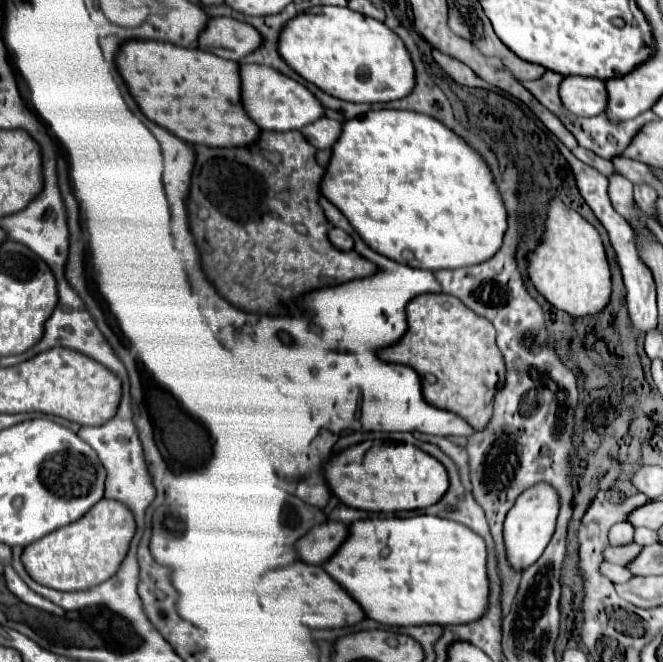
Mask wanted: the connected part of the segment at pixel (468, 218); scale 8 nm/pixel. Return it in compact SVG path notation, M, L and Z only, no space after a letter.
M382 109L382 111L370 111L366 115L354 117L350 121L344 123L344 131L340 135L340 139L334 145L334 155L332 161L328 165L328 171L324 175L324 197L328 197L352 223L352 227L360 233L360 237L380 255L410 265L410 267L420 267L420 269L428 269L428 271L438 271L438 269L458 269L458 267L470 267L470 265L478 265L488 261L492 255L496 255L496 251L502 247L502 237L508 229L508 213L506 213L506 205L502 201L502 195L496 187L494 175L486 163L486 159L474 149L470 147L460 135L456 135L452 129L448 129L442 121L424 115L424 113L416 113L416 111L396 111L396 109Z

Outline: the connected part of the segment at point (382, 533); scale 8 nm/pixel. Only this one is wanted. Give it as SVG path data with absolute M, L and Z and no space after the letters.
M432 515L366 519L350 525L350 535L336 555L322 567L364 607L366 617L396 627L408 625L458 625L478 621L488 609L486 543L462 523Z

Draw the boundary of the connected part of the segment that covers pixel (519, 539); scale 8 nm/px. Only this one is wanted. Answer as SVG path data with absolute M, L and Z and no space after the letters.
M536 483L528 491L522 491L514 503L514 507L506 515L504 523L504 543L506 543L506 555L512 567L526 569L532 565L538 555L546 549L554 535L556 519L560 511L560 495L550 483Z

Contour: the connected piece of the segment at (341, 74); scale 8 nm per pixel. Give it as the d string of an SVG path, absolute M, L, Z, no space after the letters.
M310 7L286 23L280 35L282 59L306 81L314 83L332 97L352 103L388 103L406 97L416 85L414 63L404 41L386 23L348 7Z

